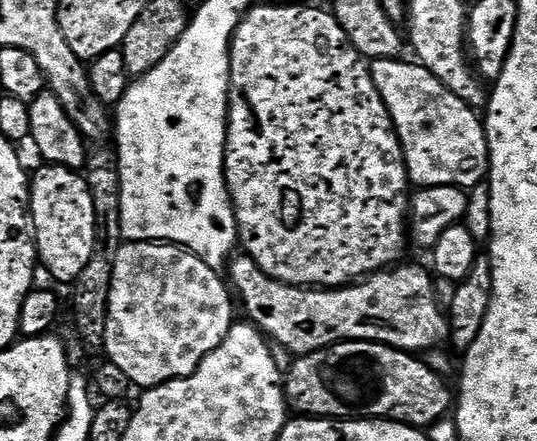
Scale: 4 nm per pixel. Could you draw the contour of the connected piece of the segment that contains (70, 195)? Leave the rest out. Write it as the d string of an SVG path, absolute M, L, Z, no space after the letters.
M42 164L39 167L39 170L33 171L32 174L29 213L34 231L34 244L38 247L38 260L41 269L46 269L56 281L72 284L80 276L80 272L84 272L96 240L96 212L92 208L92 192L85 177L77 170L49 164Z

